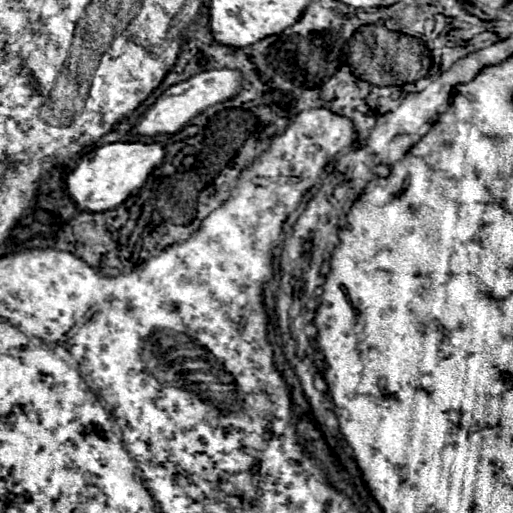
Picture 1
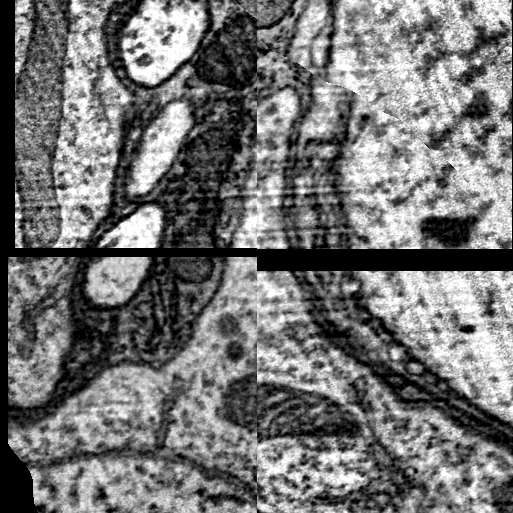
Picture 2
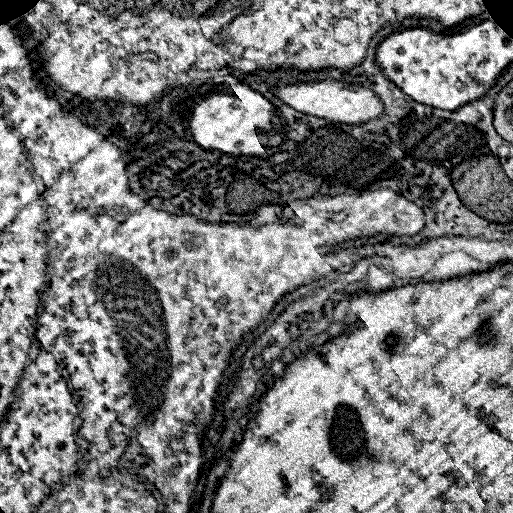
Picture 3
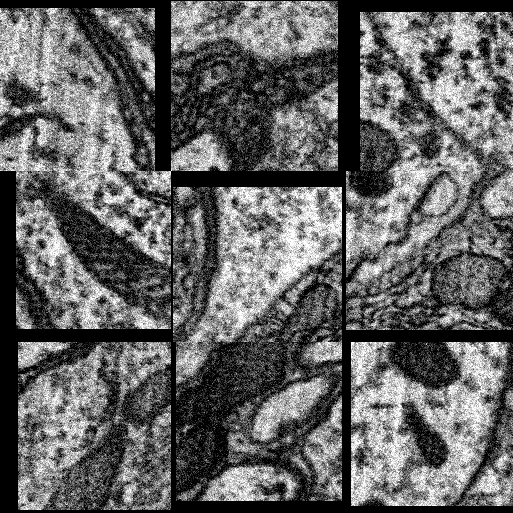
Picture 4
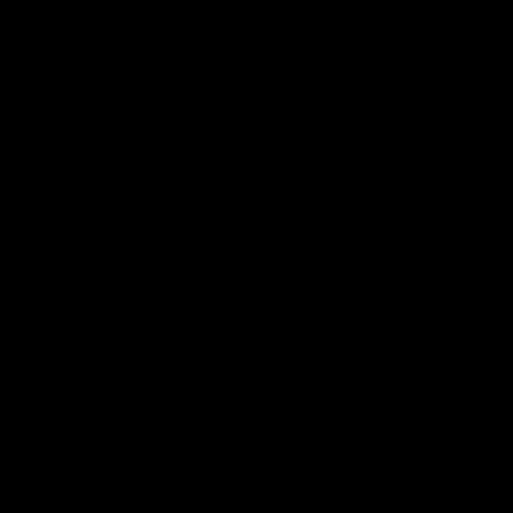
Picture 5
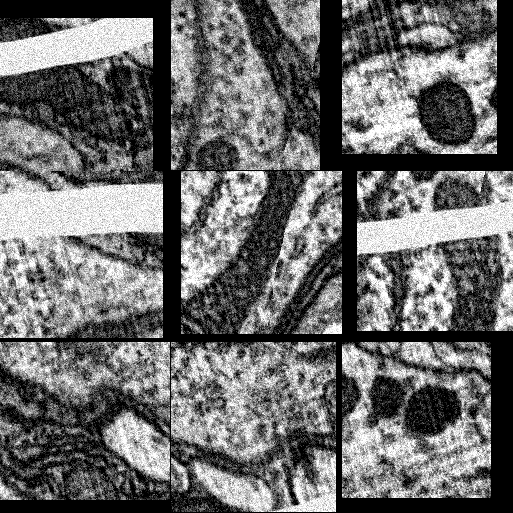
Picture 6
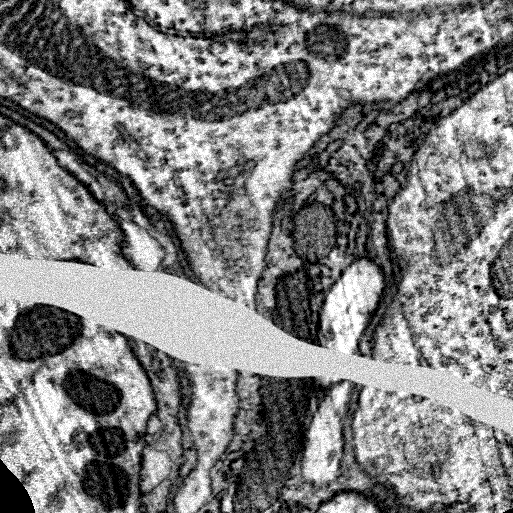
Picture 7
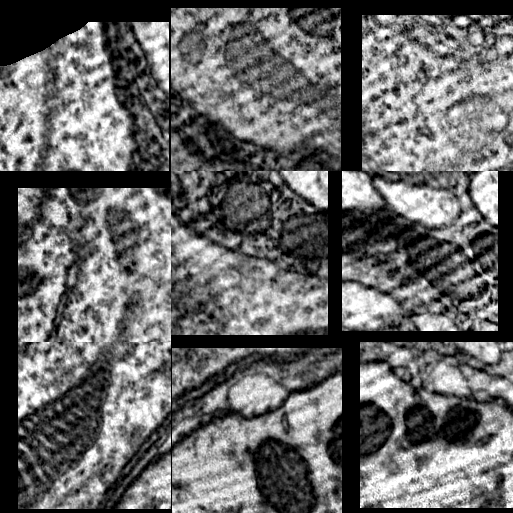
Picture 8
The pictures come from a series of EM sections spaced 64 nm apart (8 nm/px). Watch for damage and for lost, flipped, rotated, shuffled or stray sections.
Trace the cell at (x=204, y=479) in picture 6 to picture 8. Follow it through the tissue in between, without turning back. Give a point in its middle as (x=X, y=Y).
(x=437, y=208)

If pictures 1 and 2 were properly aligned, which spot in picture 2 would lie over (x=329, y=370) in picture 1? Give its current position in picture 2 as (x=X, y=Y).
(x=390, y=339)

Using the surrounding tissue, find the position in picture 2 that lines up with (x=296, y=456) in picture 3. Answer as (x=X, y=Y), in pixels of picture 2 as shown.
(x=457, y=306)

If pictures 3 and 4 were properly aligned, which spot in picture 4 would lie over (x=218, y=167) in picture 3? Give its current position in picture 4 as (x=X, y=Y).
(x=186, y=126)

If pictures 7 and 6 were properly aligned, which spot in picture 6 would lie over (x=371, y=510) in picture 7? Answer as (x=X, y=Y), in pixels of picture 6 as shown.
(x=320, y=468)

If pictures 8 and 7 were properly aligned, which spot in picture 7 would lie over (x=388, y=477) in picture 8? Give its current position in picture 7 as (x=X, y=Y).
(x=44, y=418)

